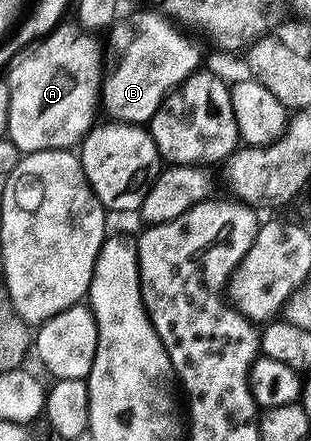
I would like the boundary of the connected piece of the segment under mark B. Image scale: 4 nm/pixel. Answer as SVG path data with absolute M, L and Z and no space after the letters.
M159 16L136 18L135 37L128 42L127 53L120 58L115 73L112 76L110 73L101 86L101 100L112 121L146 125L169 93L200 67L198 50L174 23Z

